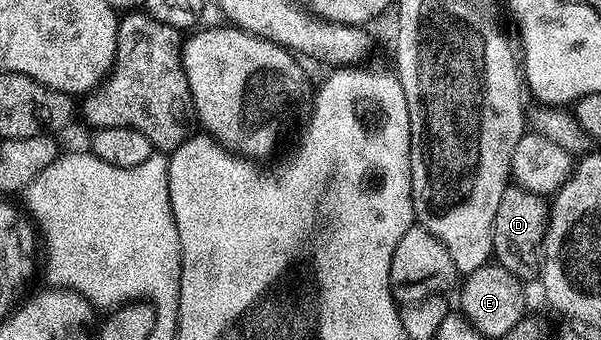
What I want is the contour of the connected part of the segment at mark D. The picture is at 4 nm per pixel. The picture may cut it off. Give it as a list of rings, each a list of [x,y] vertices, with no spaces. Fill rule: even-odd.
[[[516,185],[506,187],[503,197],[499,197],[493,222],[493,259],[522,281],[540,276],[549,208],[550,204],[542,196]]]

